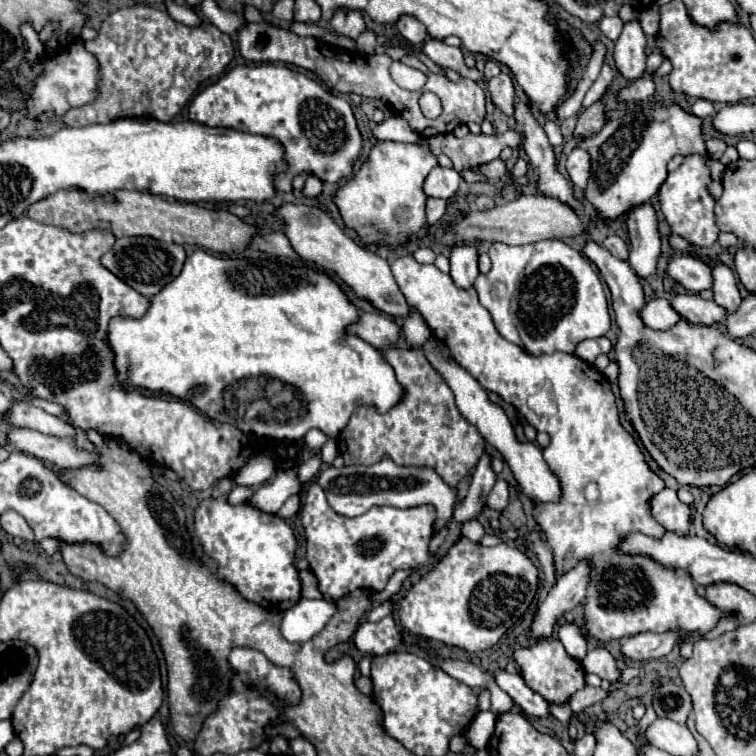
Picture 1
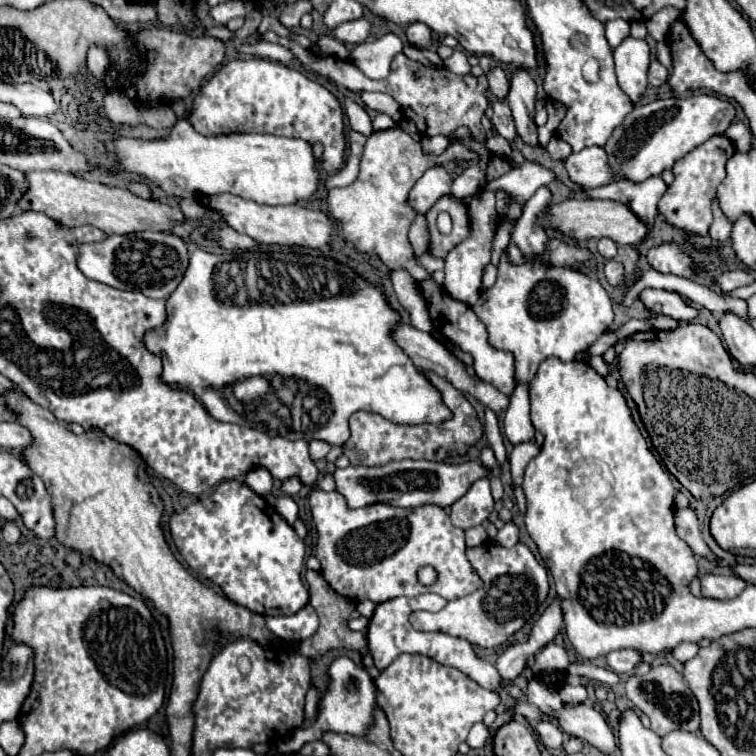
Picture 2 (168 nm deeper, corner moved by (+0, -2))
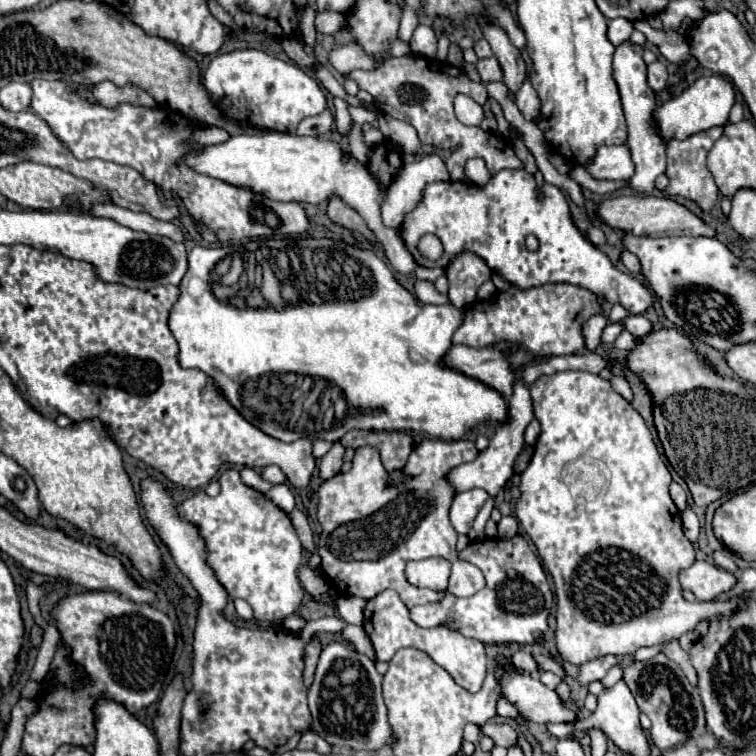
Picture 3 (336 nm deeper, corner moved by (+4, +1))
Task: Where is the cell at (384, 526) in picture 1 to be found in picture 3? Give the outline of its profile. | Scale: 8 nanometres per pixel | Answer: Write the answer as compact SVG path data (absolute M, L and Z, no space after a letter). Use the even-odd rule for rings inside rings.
M425 440L415 446L403 468L405 474L409 474L409 482L387 488L389 474L379 460L379 452L369 446L357 448L351 470L325 480L317 490L317 520L321 524L317 552L323 560L321 570L327 582L341 594L365 600L391 588L401 596L407 608L437 602L445 592L471 596L485 588L483 572L457 556L457 532L449 522L449 504L455 492L445 480L445 472L475 460L477 454L475 442L471 440ZM429 556L439 556L453 564L445 592L415 588L405 578L405 564L409 560Z

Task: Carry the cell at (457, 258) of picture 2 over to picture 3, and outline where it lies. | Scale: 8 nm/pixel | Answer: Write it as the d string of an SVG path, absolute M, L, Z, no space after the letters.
M459 252L445 268L445 274L449 280L449 302L457 310L463 310L475 302L479 286L491 278L491 268L473 252Z

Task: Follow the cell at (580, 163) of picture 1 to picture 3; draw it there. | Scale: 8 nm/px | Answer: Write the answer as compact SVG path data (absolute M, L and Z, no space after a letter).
M625 144L599 146L595 156L583 166L595 180L627 180L633 174L631 154Z

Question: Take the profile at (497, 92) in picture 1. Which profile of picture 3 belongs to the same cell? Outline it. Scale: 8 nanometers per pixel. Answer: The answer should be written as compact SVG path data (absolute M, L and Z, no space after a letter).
M485 58L485 60L479 60L477 62L477 70L479 70L479 76L481 80L487 84L487 82L499 82L503 80L503 72L501 72L501 66L495 58Z

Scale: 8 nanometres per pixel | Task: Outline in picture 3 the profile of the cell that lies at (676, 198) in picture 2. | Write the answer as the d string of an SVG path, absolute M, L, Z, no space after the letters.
M709 128L705 132L693 134L687 140L669 140L667 142L667 176L669 186L663 190L663 196L681 196L693 200L705 214L709 214L715 208L715 202L719 198L717 186L713 182L711 172L707 170L707 154L713 148L713 144L723 136L723 128Z

